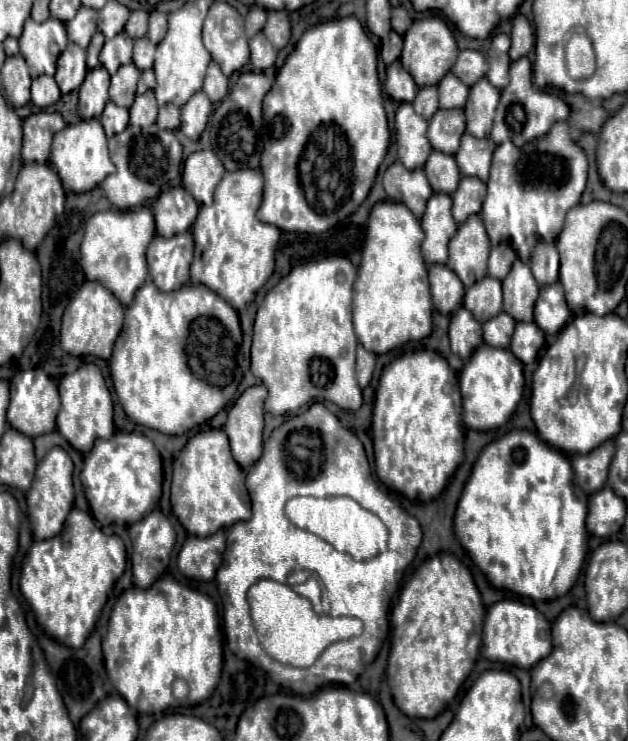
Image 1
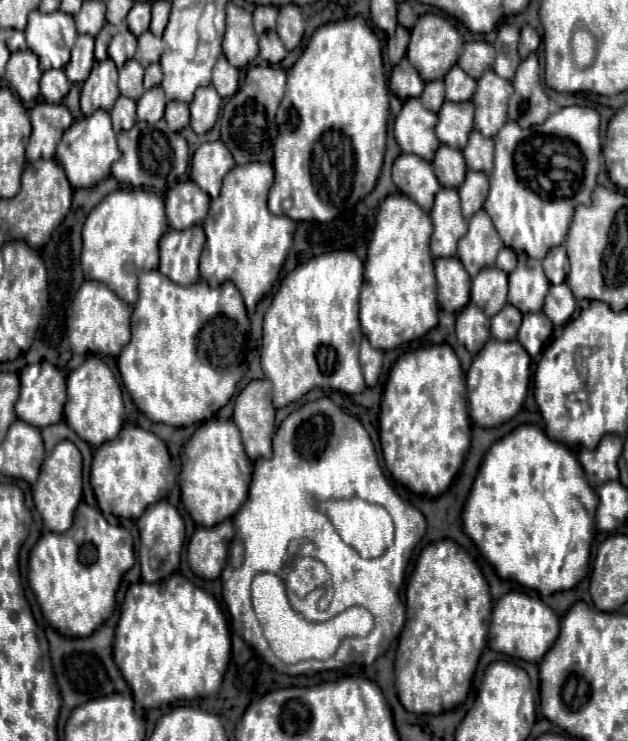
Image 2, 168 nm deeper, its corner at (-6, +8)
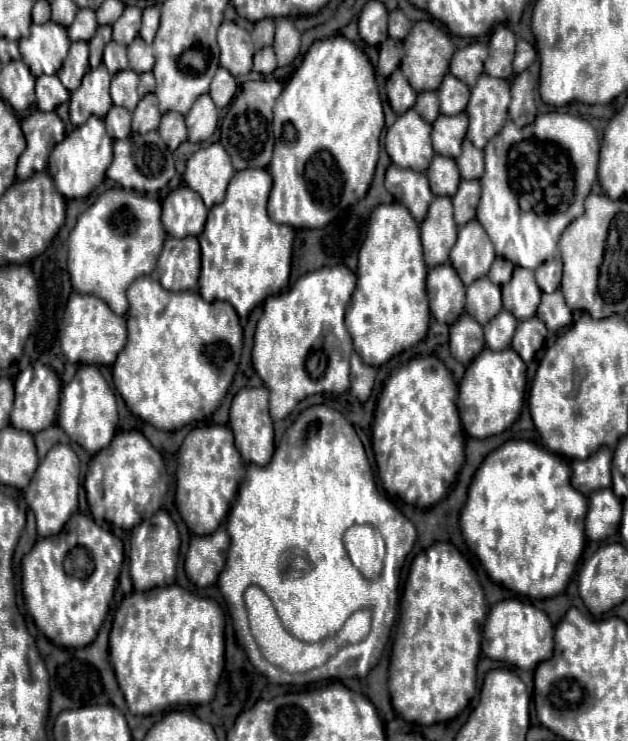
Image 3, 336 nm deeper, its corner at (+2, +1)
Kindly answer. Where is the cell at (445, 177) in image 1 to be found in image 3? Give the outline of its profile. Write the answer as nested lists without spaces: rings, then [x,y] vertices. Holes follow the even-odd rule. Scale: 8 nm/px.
[[[436,155],[432,159],[432,165],[428,167],[426,175],[428,175],[430,189],[432,189],[434,195],[452,197],[452,193],[456,193],[458,183],[460,183],[460,173],[458,173],[458,167],[456,167],[454,159]]]

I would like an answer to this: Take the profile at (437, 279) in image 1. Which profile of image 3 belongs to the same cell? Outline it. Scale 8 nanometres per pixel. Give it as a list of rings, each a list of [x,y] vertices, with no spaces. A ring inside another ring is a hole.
[[[444,263],[428,271],[428,299],[436,321],[452,325],[464,311],[464,293],[466,287],[452,265]]]

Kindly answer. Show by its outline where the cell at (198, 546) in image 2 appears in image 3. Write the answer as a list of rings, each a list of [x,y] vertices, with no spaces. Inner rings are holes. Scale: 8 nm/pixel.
[[[218,527],[210,535],[192,537],[184,569],[194,585],[208,587],[218,579],[220,571],[224,569],[228,545],[230,537],[226,533],[226,527]]]

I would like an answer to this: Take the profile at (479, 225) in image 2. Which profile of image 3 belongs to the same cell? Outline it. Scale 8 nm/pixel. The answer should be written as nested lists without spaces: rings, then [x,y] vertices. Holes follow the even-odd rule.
[[[476,219],[460,227],[458,241],[450,253],[450,263],[458,271],[466,287],[472,281],[484,277],[494,259],[496,259],[496,253],[494,253],[492,241]]]

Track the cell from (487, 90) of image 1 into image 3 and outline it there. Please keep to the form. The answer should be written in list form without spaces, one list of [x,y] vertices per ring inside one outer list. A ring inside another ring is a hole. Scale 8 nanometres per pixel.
[[[482,73],[478,77],[478,83],[472,87],[472,97],[466,107],[470,119],[466,137],[478,149],[484,149],[484,145],[496,133],[500,133],[508,119],[508,105],[510,105],[510,83]]]

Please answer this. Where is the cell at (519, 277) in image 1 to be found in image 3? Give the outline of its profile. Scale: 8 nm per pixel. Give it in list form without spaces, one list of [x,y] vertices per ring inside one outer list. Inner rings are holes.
[[[516,267],[508,285],[502,285],[504,309],[510,311],[518,321],[530,319],[538,309],[538,285],[534,281],[534,271]]]

